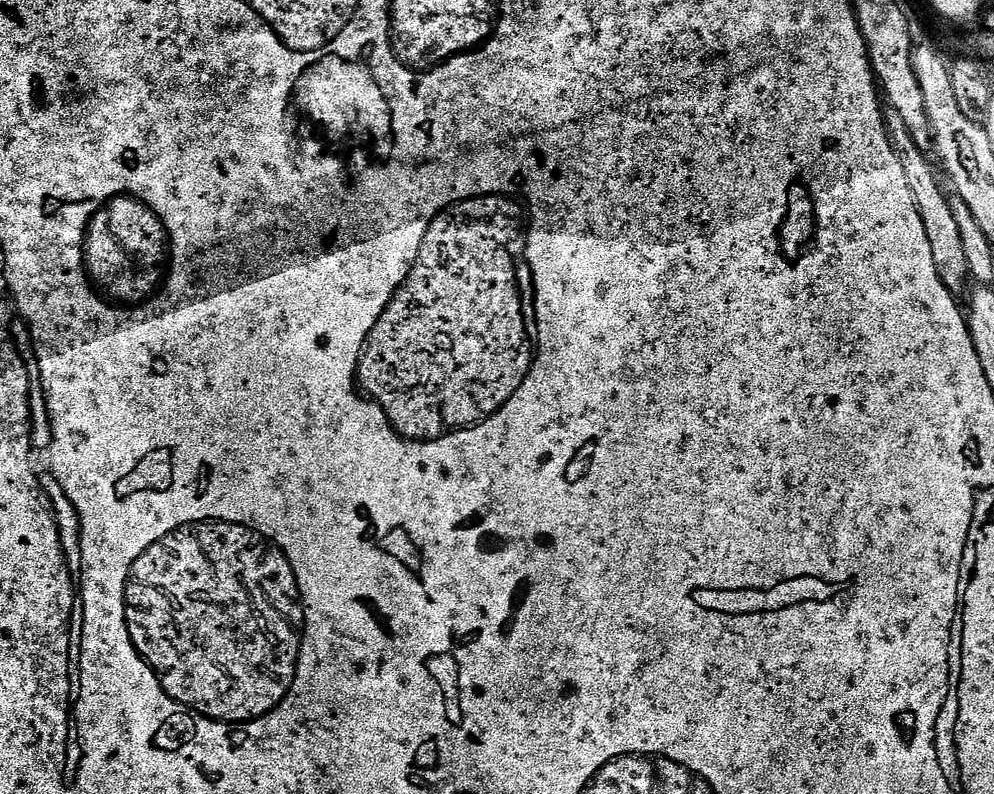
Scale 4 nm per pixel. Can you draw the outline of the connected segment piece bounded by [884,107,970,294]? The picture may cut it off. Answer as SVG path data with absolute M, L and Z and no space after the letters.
M884 108L884 125L890 138L890 146L896 155L896 167L901 173L904 171L903 187L906 192L908 187L908 192L912 195L911 203L918 210L922 226L926 228L926 239L930 242L931 252L934 253L934 266L938 266L938 278L942 286L946 286L946 290L960 294L964 287L969 287L970 277L966 266L966 253L962 251L962 236L958 230L956 212L948 205L948 200L940 189L940 182L926 160L927 153L914 142L910 130L906 130L906 122L902 122L899 117L898 110Z

